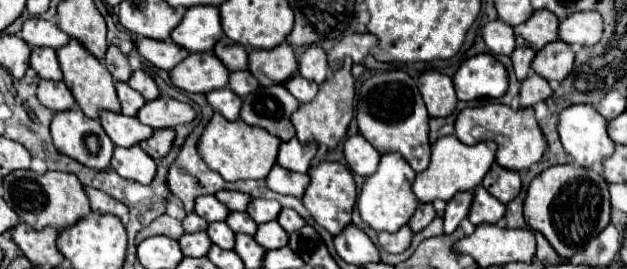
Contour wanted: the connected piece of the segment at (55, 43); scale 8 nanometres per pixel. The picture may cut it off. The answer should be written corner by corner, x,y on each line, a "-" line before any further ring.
40,17
26,19
20,35
30,47
60,49
70,41
70,37
66,33
62,33
54,23
46,21
46,19
40,19

